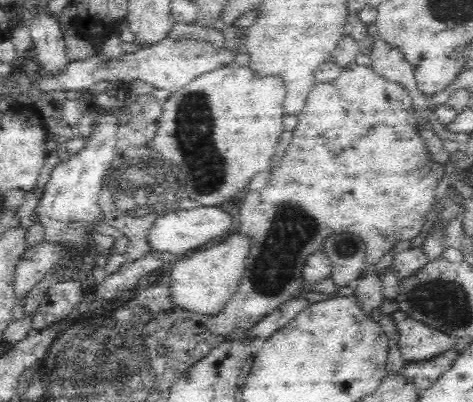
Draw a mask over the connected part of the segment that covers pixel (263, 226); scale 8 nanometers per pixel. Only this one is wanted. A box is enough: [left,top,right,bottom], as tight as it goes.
[208,63,445,339]

